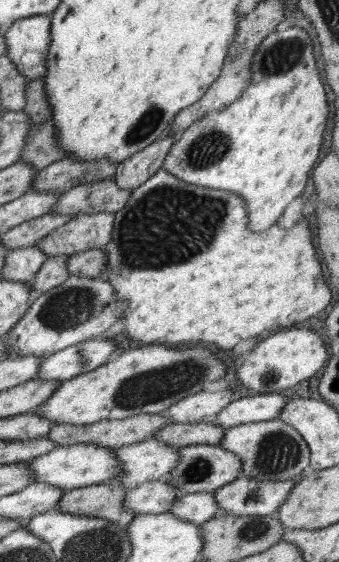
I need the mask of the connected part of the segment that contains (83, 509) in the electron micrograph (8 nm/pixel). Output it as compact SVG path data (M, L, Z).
M117 482L76 488L75 490L63 493L61 500L59 500L57 511L85 517L100 517L101 519L109 520L109 523L119 527L127 526L133 516L123 512L123 504L125 509L125 496L127 496L126 492L127 490Z

